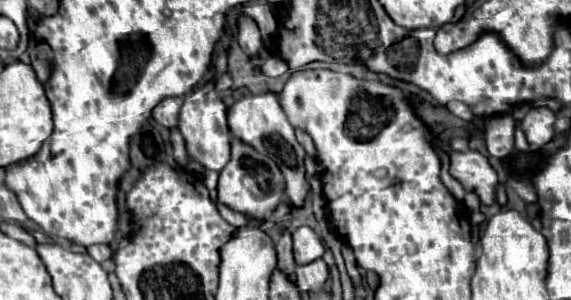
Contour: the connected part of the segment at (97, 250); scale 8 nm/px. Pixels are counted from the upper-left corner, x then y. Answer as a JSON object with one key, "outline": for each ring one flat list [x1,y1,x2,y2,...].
{"outline":[[92,245,92,247,88,247,88,255,90,255,92,259,96,259,98,263,102,263,102,261,110,259,112,249,110,249,108,245]]}

